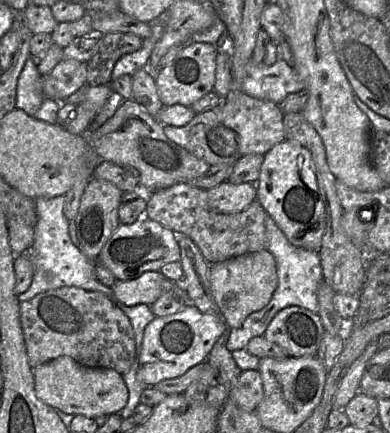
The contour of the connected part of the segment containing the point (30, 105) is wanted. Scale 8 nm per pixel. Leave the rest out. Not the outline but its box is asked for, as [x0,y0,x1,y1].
[16,57,44,117]

